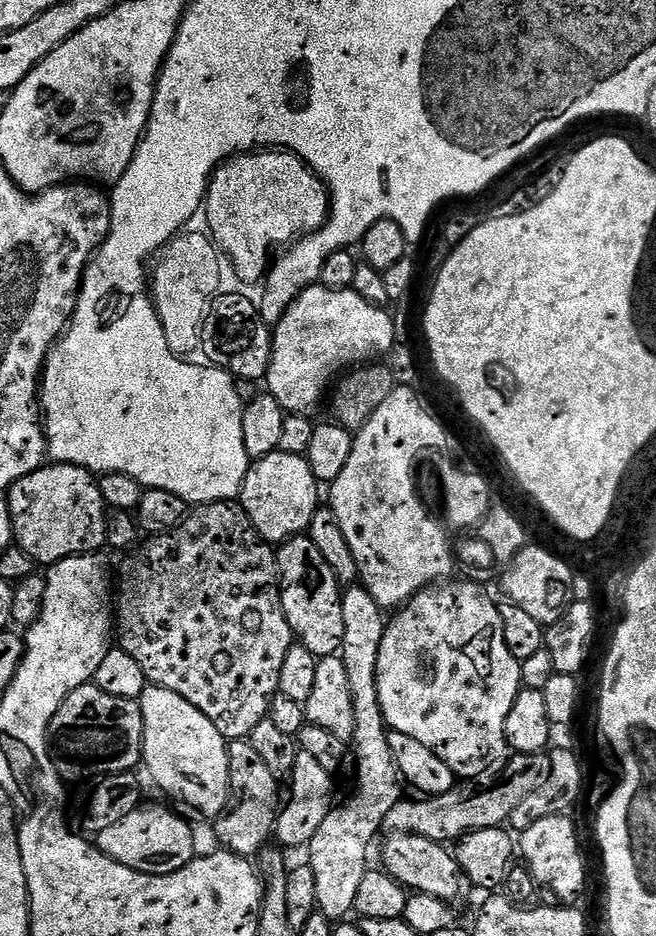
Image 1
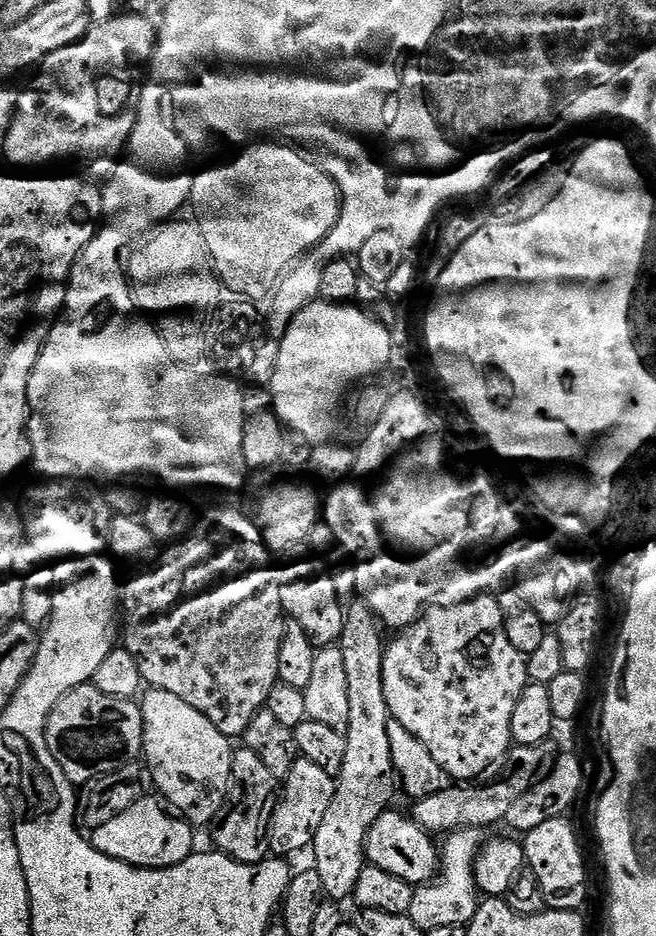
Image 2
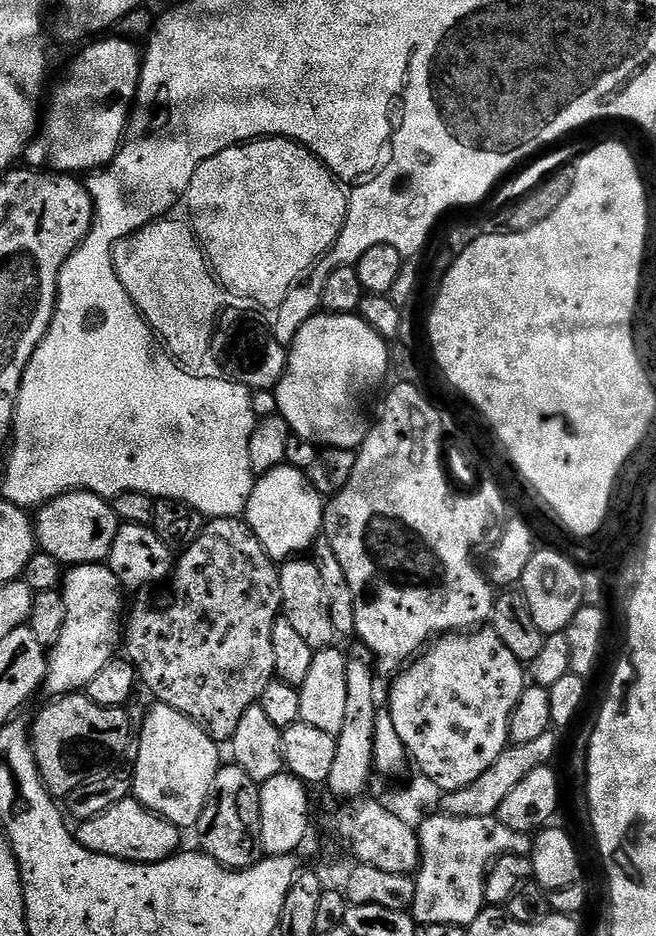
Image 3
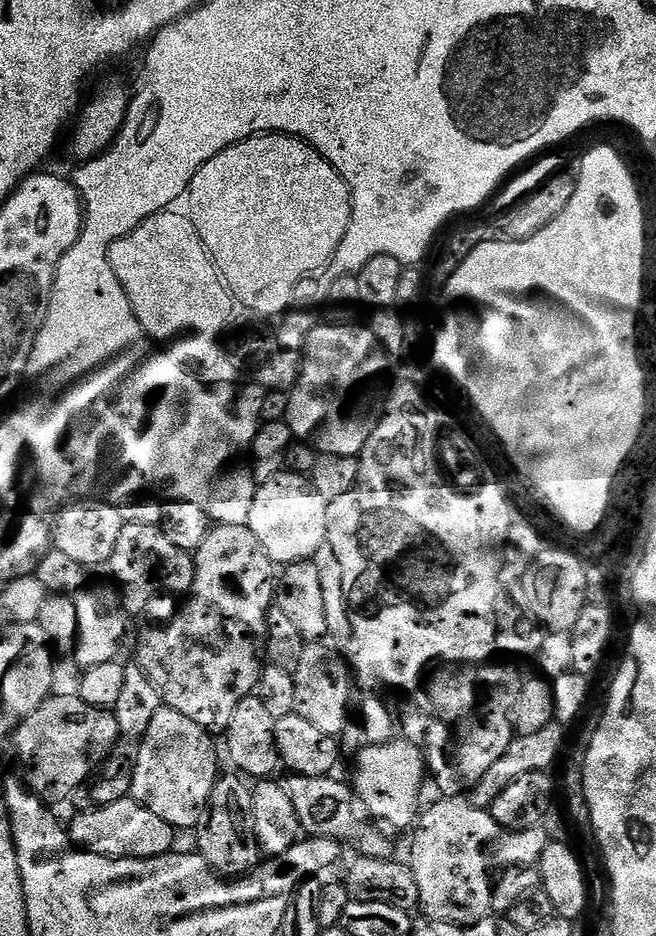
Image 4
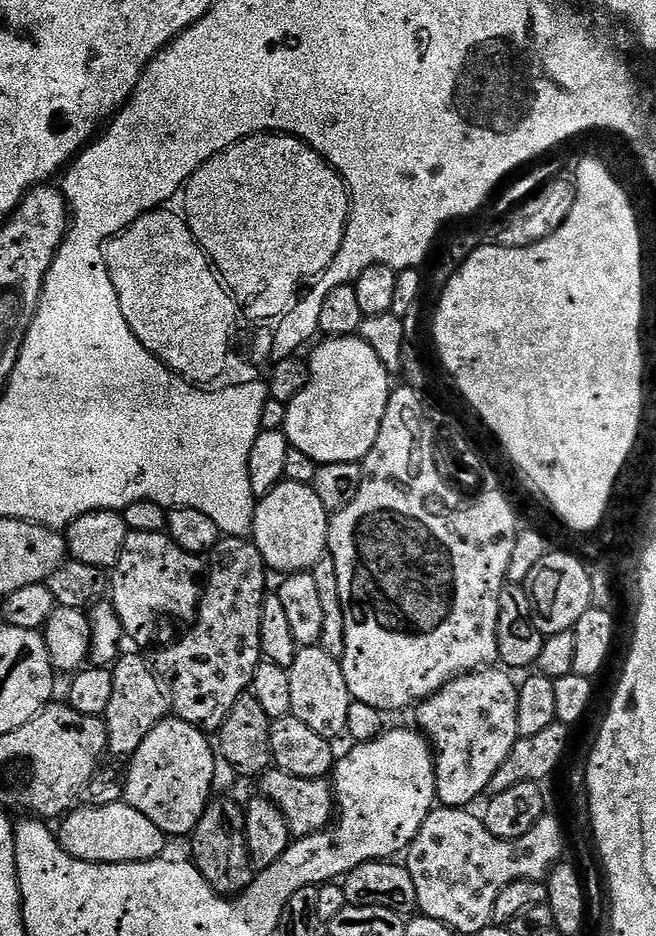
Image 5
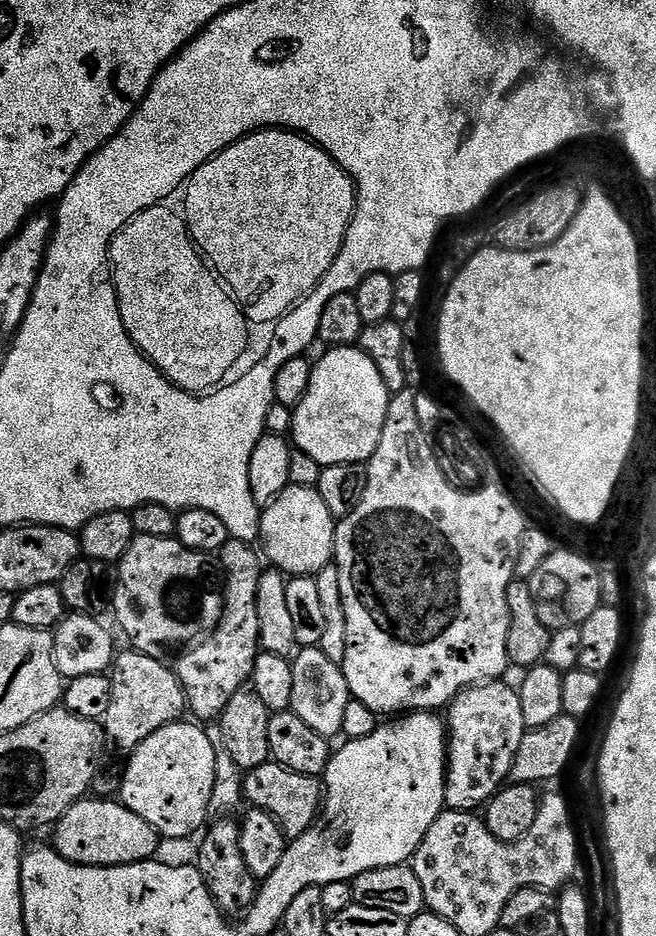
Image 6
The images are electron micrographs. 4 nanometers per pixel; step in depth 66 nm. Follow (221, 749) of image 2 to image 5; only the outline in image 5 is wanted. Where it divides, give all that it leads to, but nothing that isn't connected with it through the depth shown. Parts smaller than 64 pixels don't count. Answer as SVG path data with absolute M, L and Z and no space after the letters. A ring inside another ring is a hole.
M169 718L154 726L154 730L146 734L146 742L142 742L142 746L138 746L138 750L130 757L124 785L124 800L134 806L134 810L142 810L142 814L146 814L146 818L150 818L150 822L154 822L154 826L158 826L158 830L162 830L165 837L191 837L213 799L212 783L218 779L215 770L217 753L214 751L213 741L211 744L208 740L211 739L192 724L179 718Z

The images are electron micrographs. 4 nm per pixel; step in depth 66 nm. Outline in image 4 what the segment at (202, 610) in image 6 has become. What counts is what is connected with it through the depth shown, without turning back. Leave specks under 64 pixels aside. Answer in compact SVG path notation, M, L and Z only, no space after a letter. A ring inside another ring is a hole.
M126 524L114 546L111 568L112 576L117 580L115 583L118 585L124 611L132 618L139 612L146 611L148 603L160 591L187 594L196 582L196 562L193 553L178 550L178 546L173 546L166 539L166 534L162 534L162 530L154 526Z

